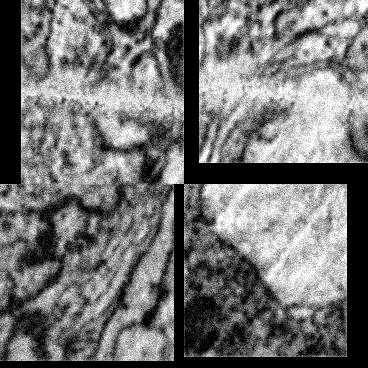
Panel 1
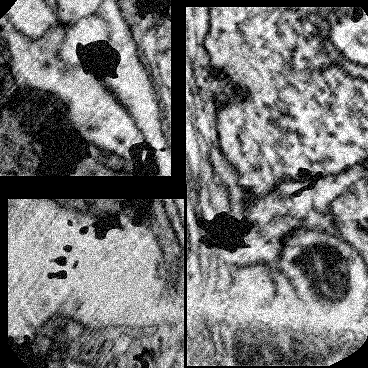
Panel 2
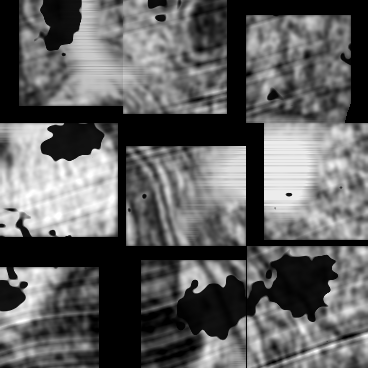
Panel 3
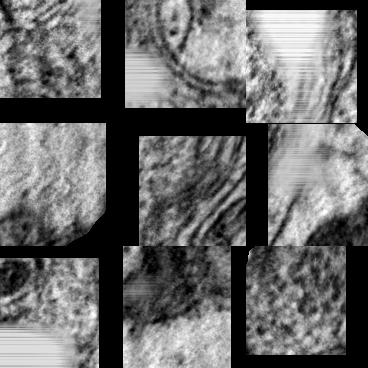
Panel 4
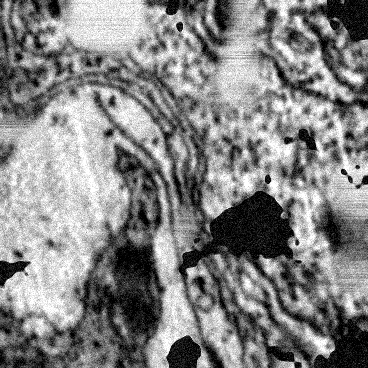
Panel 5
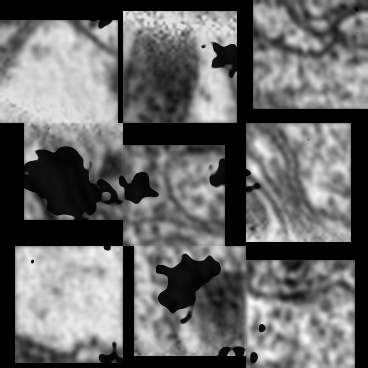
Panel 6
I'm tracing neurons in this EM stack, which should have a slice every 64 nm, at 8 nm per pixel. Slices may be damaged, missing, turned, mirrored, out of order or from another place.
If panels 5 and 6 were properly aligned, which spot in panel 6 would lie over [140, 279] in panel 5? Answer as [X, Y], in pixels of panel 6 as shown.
[177, 53]

